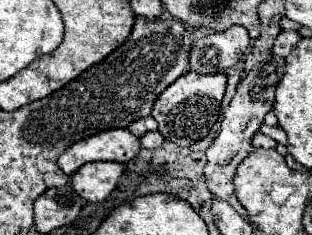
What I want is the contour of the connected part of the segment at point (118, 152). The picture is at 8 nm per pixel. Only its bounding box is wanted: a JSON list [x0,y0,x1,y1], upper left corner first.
[57,128,141,174]

